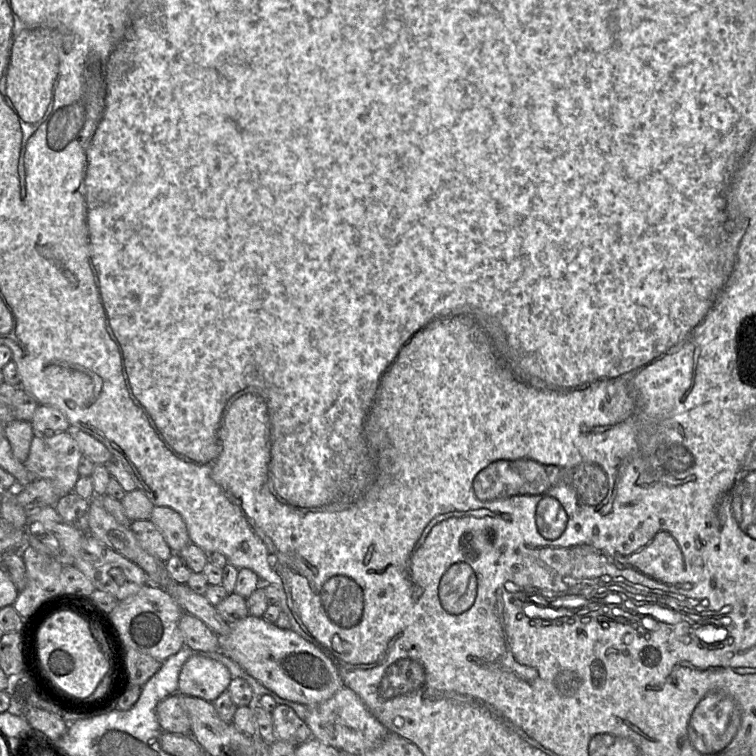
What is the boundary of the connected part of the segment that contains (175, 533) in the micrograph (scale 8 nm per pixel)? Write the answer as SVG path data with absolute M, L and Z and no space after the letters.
M154 506L150 521L160 530L173 553L180 552L190 543L186 524L182 516L166 506Z

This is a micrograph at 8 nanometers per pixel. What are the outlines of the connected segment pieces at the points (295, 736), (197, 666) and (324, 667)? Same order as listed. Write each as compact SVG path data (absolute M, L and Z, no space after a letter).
M277 704L271 715L277 741L299 745L312 738L310 728L292 708Z
M194 654L181 668L178 693L214 702L227 691L232 678L229 669L221 662Z
M251 615L236 623L229 624L231 625L229 634L218 636L220 650L280 698L310 707L327 701L341 687L345 686L332 660L292 629L281 629L262 617Z

